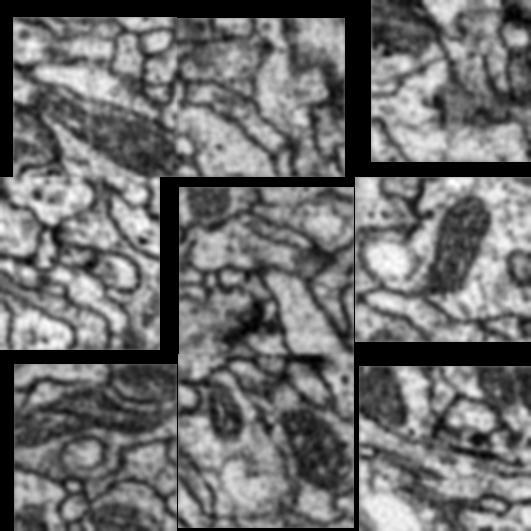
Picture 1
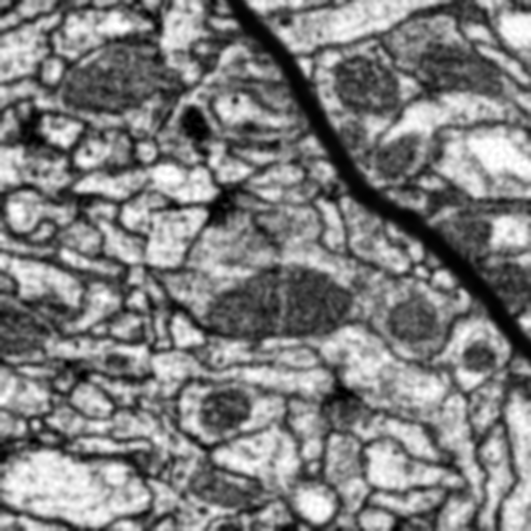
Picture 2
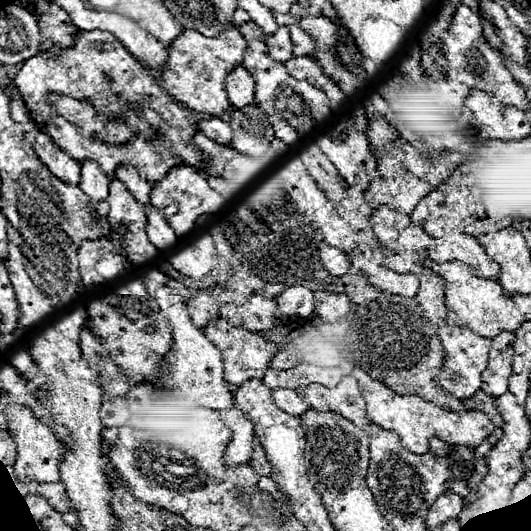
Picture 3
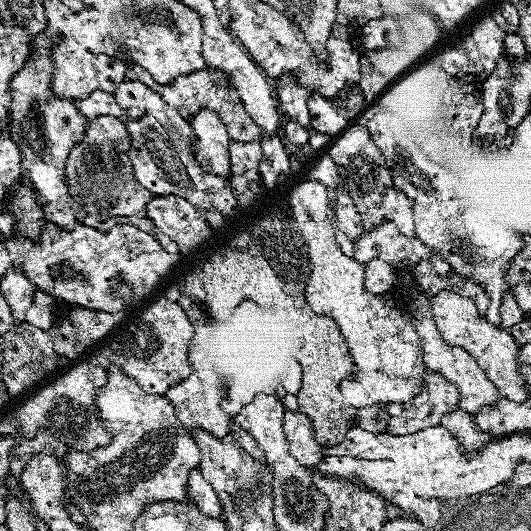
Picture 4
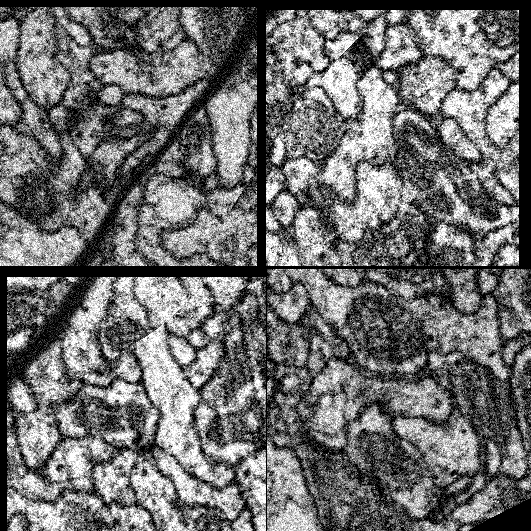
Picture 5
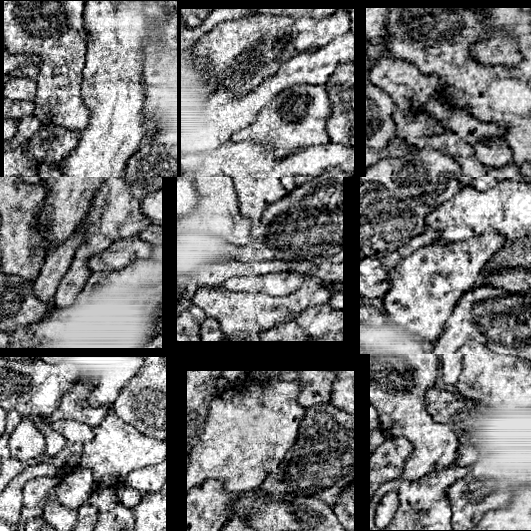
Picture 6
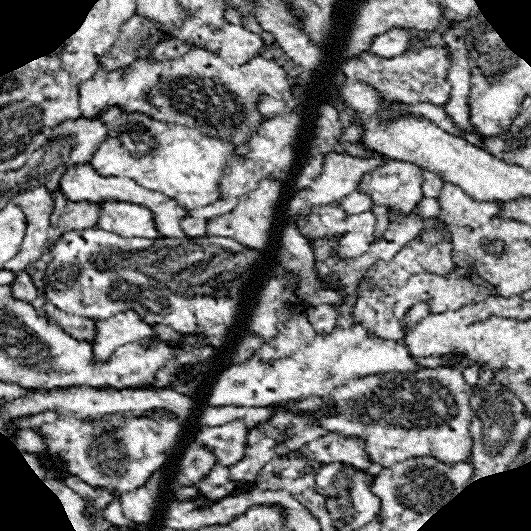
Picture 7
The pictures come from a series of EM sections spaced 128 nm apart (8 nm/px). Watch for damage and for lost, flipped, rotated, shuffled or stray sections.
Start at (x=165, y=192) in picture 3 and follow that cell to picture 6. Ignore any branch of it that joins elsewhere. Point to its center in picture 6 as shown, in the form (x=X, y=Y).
(x=516, y=209)

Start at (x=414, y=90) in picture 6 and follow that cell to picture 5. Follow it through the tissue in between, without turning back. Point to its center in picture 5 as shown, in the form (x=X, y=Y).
(x=112, y=480)

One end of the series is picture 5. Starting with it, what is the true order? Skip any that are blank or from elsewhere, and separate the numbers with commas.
5, 6, 7, 1, 4, 2, 3

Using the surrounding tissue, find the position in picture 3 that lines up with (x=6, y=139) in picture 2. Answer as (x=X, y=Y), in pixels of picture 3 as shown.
(x=27, y=101)

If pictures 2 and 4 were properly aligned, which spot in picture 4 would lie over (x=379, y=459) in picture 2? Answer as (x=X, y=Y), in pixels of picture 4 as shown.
(x=452, y=307)

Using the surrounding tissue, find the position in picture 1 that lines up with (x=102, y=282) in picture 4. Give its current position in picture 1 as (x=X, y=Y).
(x=230, y=432)

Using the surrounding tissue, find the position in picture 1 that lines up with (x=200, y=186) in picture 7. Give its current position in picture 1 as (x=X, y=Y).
(x=254, y=500)

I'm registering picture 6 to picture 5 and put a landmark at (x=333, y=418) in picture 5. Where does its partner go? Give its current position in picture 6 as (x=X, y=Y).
(x=438, y=287)

